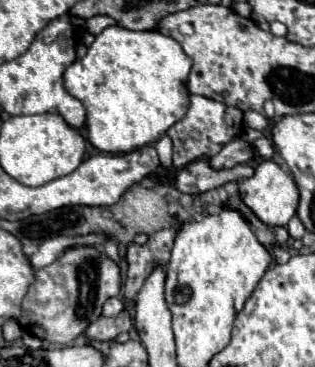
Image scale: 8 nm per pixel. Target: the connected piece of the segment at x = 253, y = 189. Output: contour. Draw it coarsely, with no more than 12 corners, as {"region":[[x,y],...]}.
{"region":[[263,161],[239,181],[243,203],[269,227],[287,227],[299,191]]}

